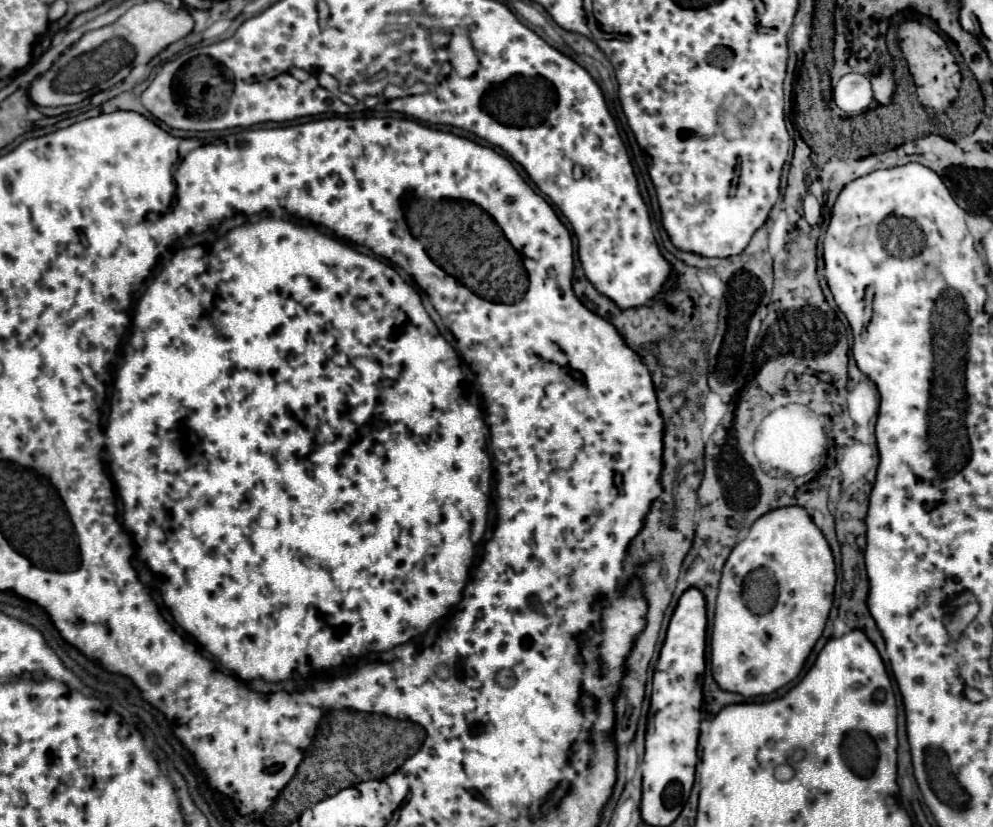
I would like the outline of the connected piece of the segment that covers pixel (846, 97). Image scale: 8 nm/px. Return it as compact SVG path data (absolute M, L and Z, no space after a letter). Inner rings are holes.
M858 73L844 75L838 81L838 85L834 87L834 101L848 115L856 115L856 113L866 111L872 99L874 97L872 97L870 81Z

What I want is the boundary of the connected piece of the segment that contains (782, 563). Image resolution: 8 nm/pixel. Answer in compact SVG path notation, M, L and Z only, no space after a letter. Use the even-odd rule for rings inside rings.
M784 507L762 515L730 553L716 599L712 647L712 677L720 689L744 697L770 695L798 677L806 657L824 631L832 607L836 565L828 541L802 507ZM756 571L756 581L750 575Z

